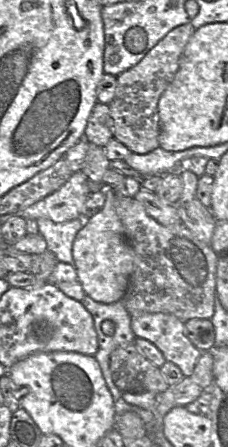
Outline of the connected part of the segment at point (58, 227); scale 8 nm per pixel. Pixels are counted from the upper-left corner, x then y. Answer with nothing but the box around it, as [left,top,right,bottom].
[36,218,84,265]

